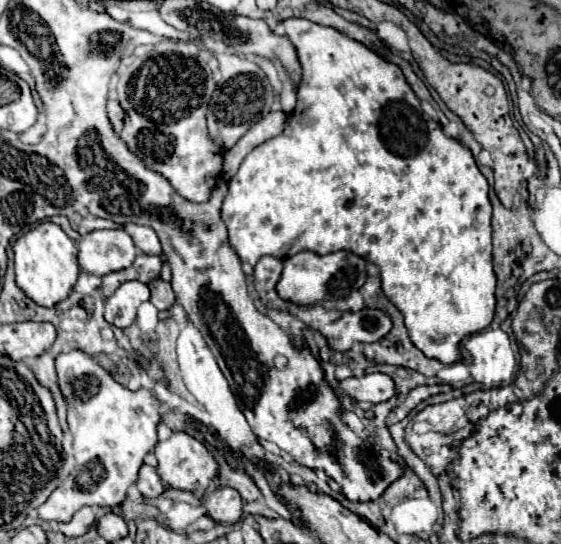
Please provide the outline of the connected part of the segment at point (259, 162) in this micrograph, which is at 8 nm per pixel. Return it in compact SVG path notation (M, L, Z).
M287 18L283 22L287 36L297 48L299 62L303 68L303 78L297 90L297 108L289 116L287 128L267 140L265 144L251 150L245 160L239 166L239 172L229 180L229 192L221 206L221 218L227 224L229 230L229 242L243 260L243 271L245 275L253 274L253 267L261 256L275 256L279 260L289 258L301 250L313 250L317 254L329 254L337 250L349 250L353 254L359 254L367 258L369 262L377 264L381 268L381 282L383 292L395 302L395 306L405 316L405 326L409 330L409 338L427 358L435 358L443 364L453 364L463 360L461 356L461 340L473 332L479 332L487 328L495 316L495 284L497 276L493 272L493 246L491 246L491 202L489 202L489 184L487 178L479 172L475 158L467 146L461 142L449 138L443 134L439 122L429 118L423 108L421 100L415 96L411 86L407 84L403 72L399 66L379 58L375 52L365 48L361 42L355 42L347 38L345 34L337 32L335 28L315 24L305 18Z

